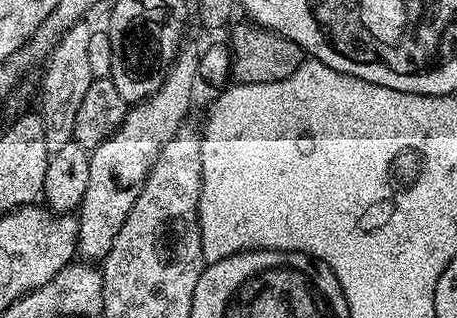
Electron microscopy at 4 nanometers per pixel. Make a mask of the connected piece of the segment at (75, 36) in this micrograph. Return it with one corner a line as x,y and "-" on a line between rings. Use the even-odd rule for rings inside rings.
89,21
70,23
70,27
62,33
62,37
53,43
48,57
45,59
46,71
42,74
42,125
46,127
46,145
51,151
59,150
73,139
73,122
77,109
93,84
95,76
88,64
88,40
92,31

